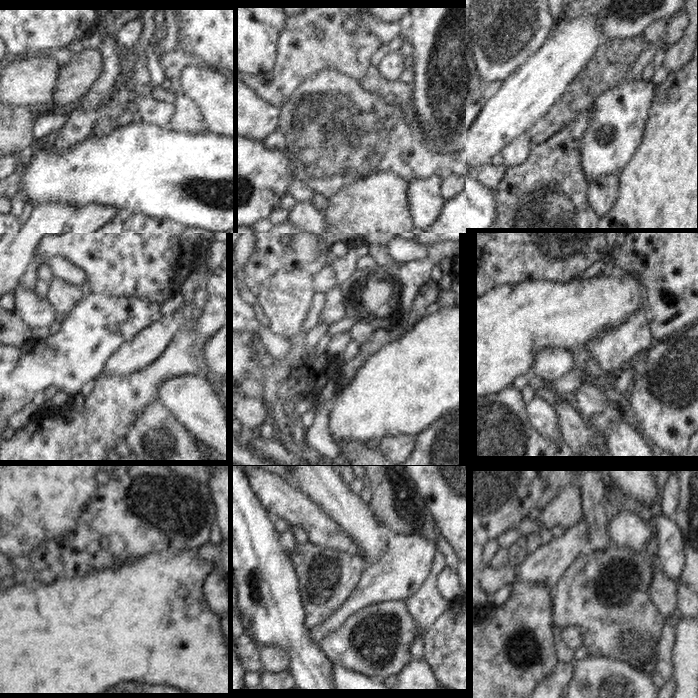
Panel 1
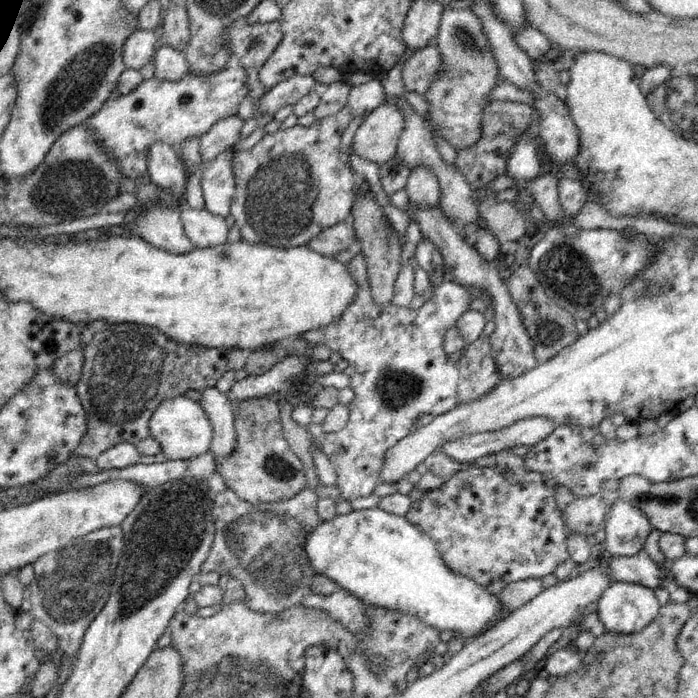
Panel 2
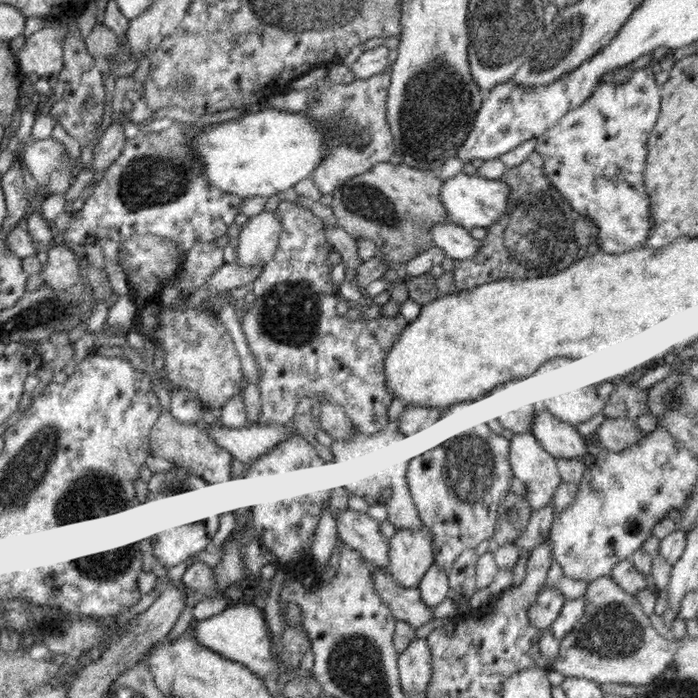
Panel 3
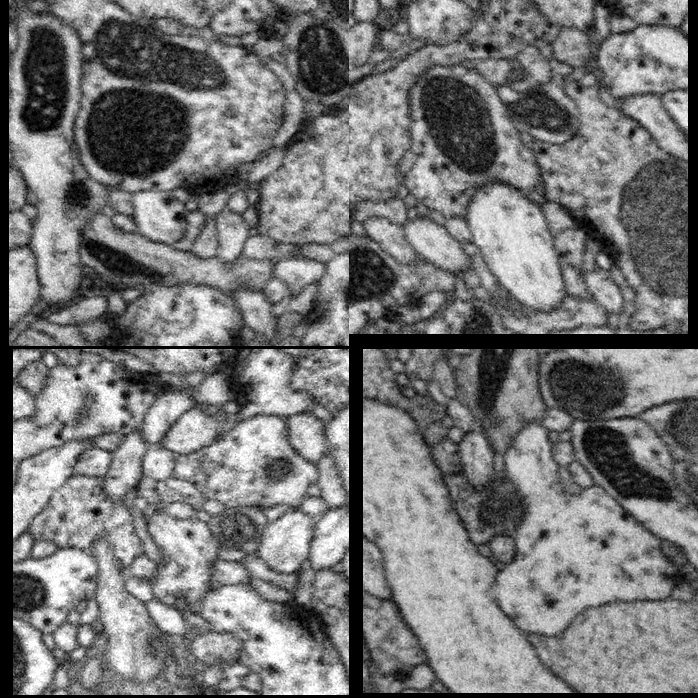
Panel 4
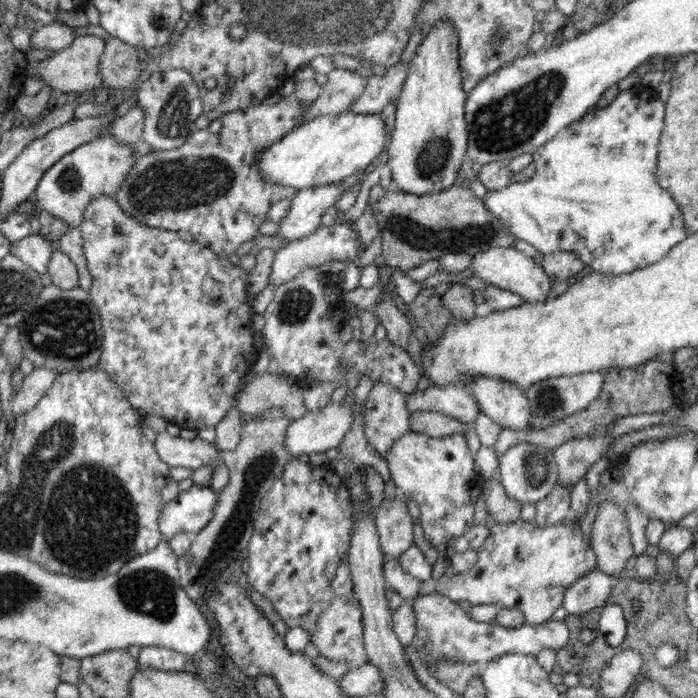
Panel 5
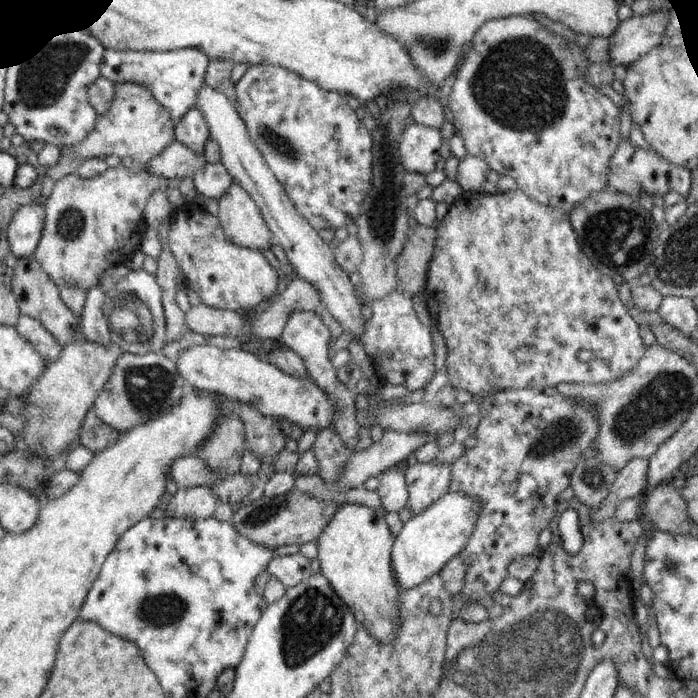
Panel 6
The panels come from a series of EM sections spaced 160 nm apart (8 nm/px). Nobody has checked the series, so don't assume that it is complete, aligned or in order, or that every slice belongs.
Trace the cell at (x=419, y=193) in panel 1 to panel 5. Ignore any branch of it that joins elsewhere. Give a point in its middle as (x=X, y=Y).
(x=507, y=268)

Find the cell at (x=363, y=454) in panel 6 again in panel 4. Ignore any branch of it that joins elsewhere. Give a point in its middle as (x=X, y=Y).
(x=390, y=238)

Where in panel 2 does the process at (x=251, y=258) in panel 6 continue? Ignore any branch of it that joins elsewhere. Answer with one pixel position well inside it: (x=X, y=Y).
(x=290, y=186)

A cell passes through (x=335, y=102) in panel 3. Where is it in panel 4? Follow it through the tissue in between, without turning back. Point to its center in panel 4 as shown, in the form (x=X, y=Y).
(x=572, y=314)

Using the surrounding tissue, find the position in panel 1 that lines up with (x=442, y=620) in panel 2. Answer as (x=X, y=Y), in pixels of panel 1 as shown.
(x=153, y=149)

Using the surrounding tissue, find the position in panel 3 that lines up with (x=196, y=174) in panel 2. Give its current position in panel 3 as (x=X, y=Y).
(x=564, y=459)

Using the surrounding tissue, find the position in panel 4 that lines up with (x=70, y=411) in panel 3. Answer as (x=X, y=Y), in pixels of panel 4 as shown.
(x=228, y=91)

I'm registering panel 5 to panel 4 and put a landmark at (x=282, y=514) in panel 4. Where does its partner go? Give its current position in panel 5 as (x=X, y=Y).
(x=498, y=461)

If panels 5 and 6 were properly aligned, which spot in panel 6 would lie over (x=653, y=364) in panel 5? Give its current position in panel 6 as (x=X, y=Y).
(x=67, y=464)

